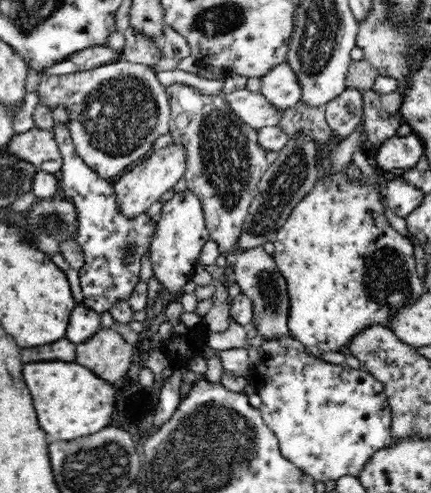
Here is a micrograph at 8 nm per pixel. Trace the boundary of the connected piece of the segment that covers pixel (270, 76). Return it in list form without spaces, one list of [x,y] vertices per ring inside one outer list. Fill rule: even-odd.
[[[279,63],[260,77],[260,92],[279,110],[283,112],[301,100],[301,82],[289,63]]]

